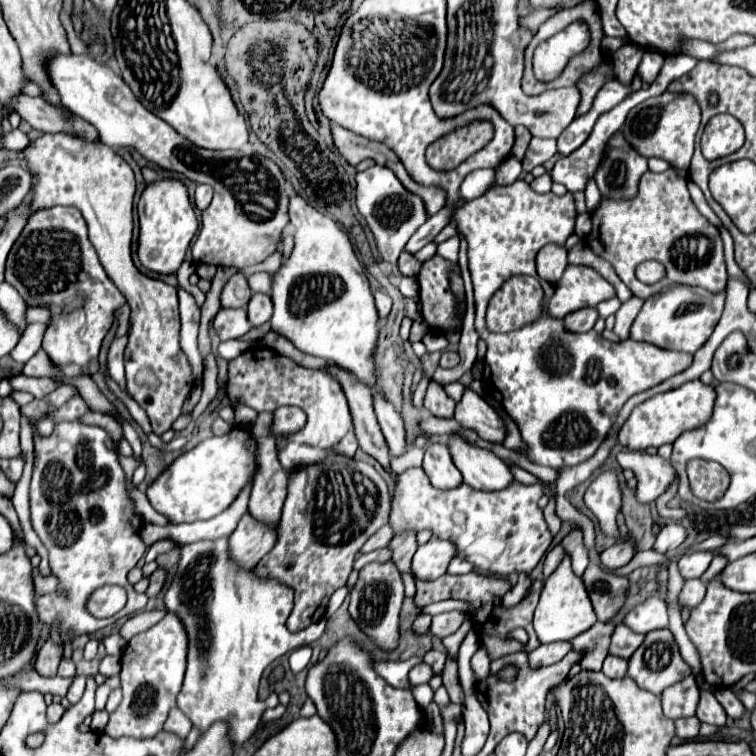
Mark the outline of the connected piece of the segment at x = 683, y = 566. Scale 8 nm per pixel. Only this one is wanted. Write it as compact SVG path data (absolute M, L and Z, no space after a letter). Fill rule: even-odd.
M690 552L678 560L682 578L700 578L712 562L712 552Z

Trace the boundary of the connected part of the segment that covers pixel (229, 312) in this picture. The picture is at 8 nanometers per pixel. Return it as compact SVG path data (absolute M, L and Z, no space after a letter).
M222 308L216 316L214 316L214 330L218 334L218 338L224 340L232 340L232 338L242 338L248 330L250 330L250 322L246 320L246 310L242 308Z

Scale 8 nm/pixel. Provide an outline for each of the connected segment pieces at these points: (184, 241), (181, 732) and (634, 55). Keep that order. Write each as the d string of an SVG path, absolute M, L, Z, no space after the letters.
M160 180L146 186L138 202L138 224L140 264L156 274L174 274L180 268L190 240L198 230L198 220L194 214L194 206L190 204L186 186L178 180Z
M174 706L174 708L170 710L168 722L164 724L164 730L174 732L174 734L178 734L180 738L186 738L188 732L190 732L190 728L192 728L192 722L182 714L182 710L180 710L178 706Z
M634 42L622 46L620 50L616 50L616 52L612 54L612 58L614 58L614 68L616 68L618 80L620 80L622 84L630 86L630 80L634 78L634 72L636 72L636 68L638 68L638 64L640 64L642 54L644 54L644 48L638 46L638 44L634 44Z

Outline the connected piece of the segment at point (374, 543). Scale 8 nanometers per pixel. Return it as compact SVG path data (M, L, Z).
M386 524L382 526L372 538L368 538L368 542L362 546L362 552L370 552L370 550L378 550L378 548L386 548L386 544L392 538L392 526Z

